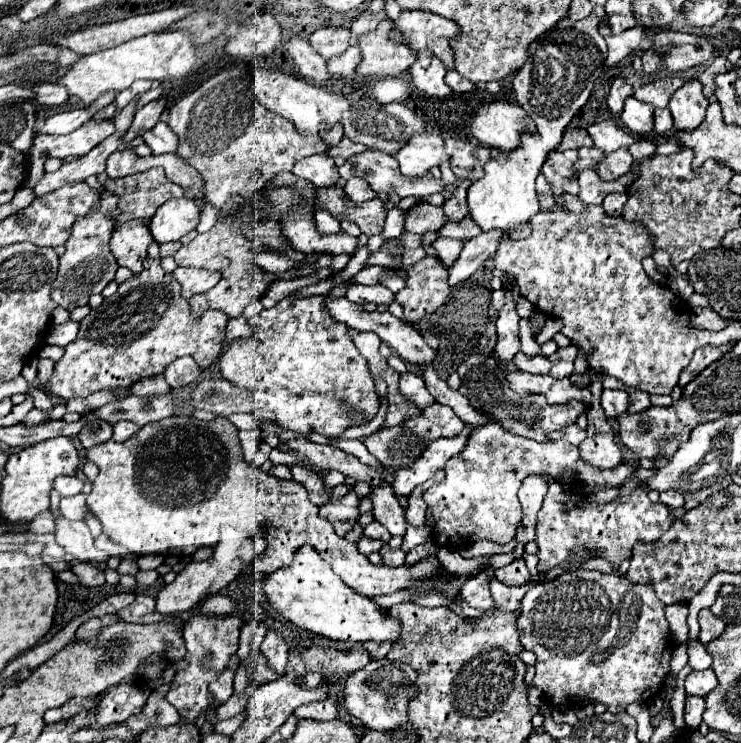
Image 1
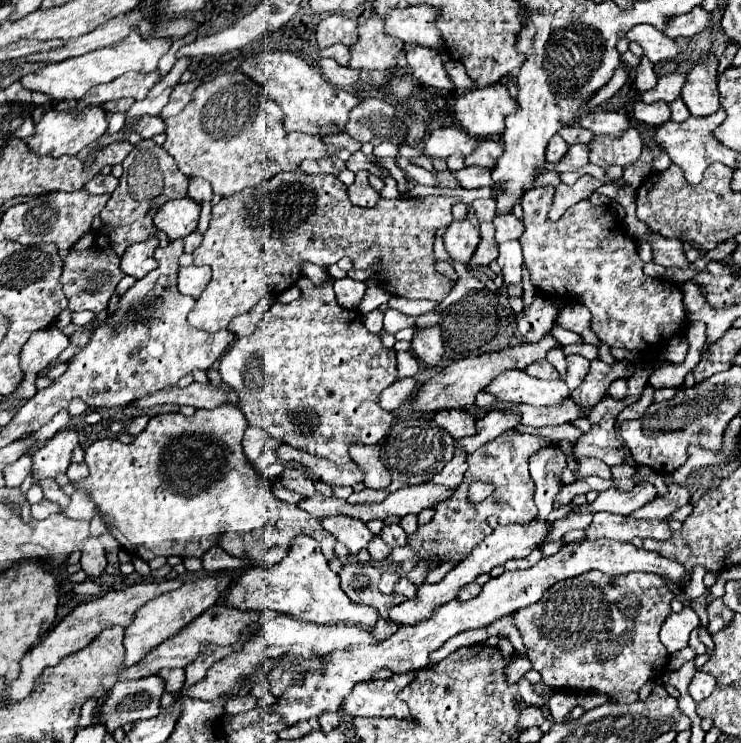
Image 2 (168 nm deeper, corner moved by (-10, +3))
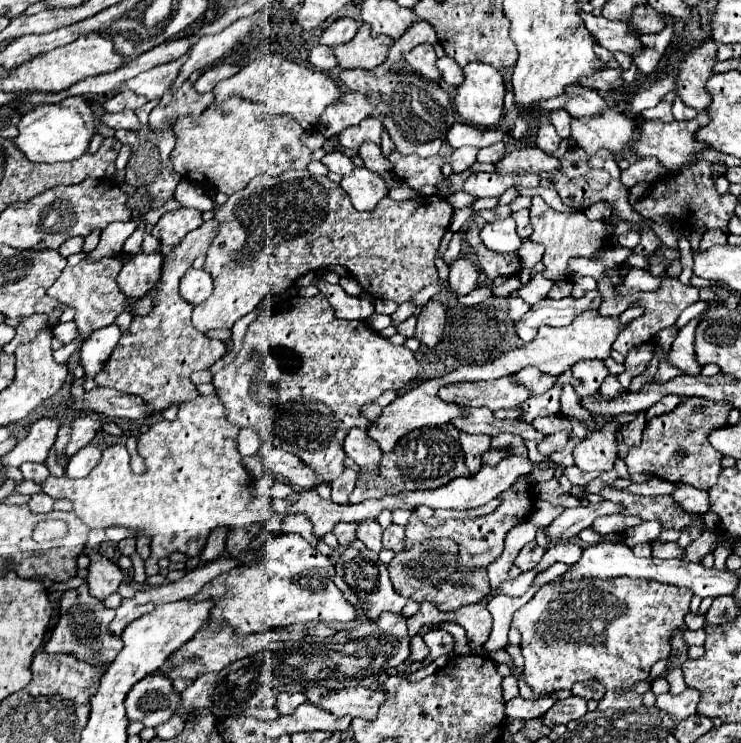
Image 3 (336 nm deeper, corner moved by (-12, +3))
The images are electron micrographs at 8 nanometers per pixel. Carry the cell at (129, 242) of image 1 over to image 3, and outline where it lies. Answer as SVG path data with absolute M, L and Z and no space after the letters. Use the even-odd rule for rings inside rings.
M138 253L128 263L124 263L118 275L118 285L124 295L134 299L144 297L160 279L162 263L164 259L160 253Z

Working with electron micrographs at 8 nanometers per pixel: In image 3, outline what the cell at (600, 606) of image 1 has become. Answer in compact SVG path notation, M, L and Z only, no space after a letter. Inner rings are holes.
M616 577L608 581L588 581L588 579L562 581L560 585L542 587L512 617L512 627L516 627L522 635L520 649L526 659L524 679L536 693L570 689L576 681L594 679L606 687L604 699L599 702L598 709L634 711L643 704L642 696L634 691L634 687L636 683L648 677L650 667L656 661L670 655L668 637L672 635L672 631L684 625L684 615L688 613L690 599L692 599L690 589L666 585L658 581L640 581L640 579L632 581L630 577ZM616 689L626 689L626 693L616 695Z

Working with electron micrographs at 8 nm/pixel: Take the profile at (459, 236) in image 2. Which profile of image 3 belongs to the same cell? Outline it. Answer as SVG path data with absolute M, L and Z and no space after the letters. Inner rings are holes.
M458 255L450 263L450 289L456 295L466 295L472 289L476 289L476 279L478 279L478 269L476 263L472 261L472 255Z

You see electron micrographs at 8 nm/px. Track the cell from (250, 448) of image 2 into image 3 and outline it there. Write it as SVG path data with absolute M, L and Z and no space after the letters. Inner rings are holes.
M248 427L240 429L240 433L238 433L238 451L240 451L240 455L244 455L244 457L246 455L256 455L260 445L262 445L262 441L260 441L260 437L254 429L248 429Z

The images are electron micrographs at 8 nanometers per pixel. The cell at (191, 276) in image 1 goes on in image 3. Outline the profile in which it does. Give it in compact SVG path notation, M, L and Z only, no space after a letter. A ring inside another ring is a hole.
M190 267L186 275L180 279L180 295L192 305L198 305L204 299L208 299L208 295L212 295L212 289L214 289L212 277L204 269Z

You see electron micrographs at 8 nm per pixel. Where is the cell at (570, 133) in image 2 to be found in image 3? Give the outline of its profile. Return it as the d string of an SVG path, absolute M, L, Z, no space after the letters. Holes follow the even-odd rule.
M558 109L558 111L552 111L550 113L550 119L552 119L552 125L556 127L558 135L562 139L568 139L570 137L570 121L572 121L570 113L564 111L564 109Z

